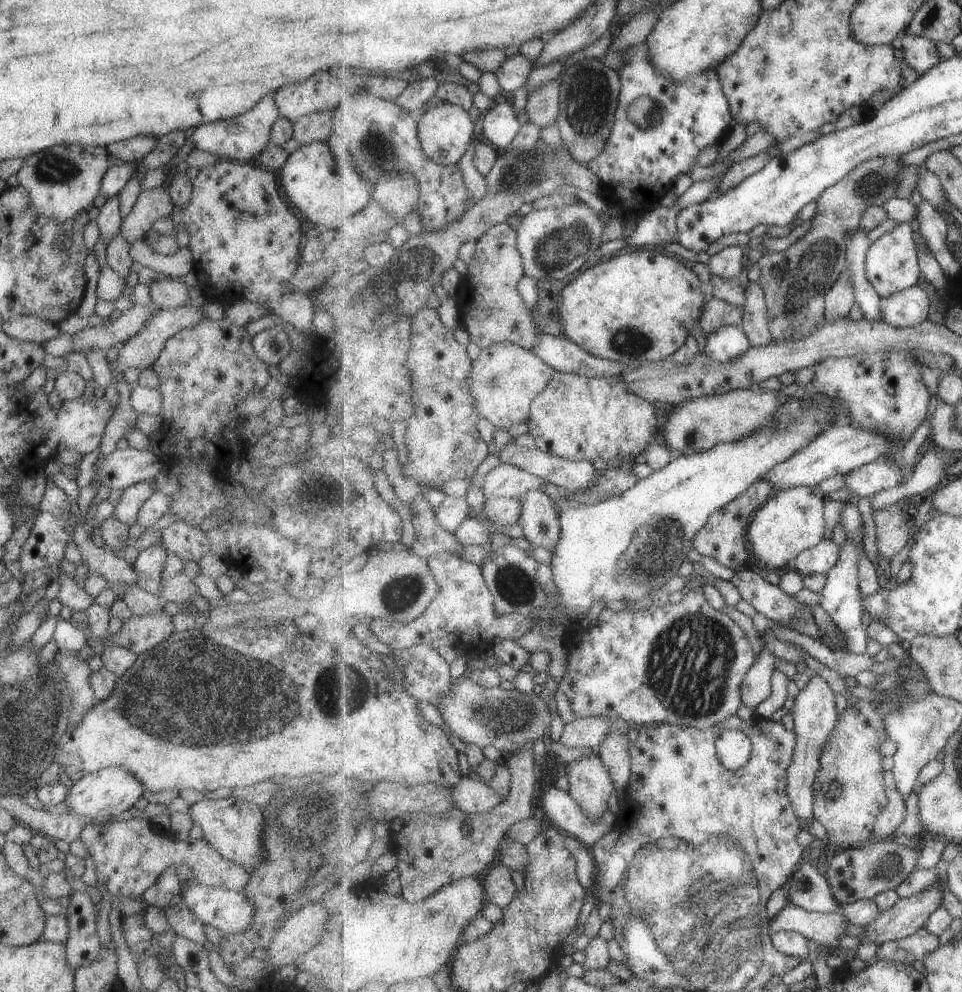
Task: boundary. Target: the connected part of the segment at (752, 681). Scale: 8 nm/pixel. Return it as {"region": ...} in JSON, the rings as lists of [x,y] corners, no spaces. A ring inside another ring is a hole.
{"region":[[[764,642],[759,661],[748,673],[743,684],[743,701],[746,706],[757,709],[760,704],[772,696],[773,676],[776,669],[777,654]]]}

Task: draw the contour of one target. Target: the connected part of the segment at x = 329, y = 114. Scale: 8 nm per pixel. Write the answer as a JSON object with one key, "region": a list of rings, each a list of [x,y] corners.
{"region":[[[323,110],[304,116],[293,124],[293,139],[300,145],[327,142],[333,127],[333,110]]]}

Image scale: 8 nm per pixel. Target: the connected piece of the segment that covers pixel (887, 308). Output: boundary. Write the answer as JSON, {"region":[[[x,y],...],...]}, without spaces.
{"region":[[[919,285],[883,297],[883,318],[898,328],[917,327],[930,318],[930,296]]]}

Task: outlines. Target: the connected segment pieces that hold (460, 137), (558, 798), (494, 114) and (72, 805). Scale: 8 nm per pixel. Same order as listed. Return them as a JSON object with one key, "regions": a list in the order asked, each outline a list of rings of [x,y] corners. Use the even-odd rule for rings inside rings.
{"regions":[[[[442,103],[419,115],[419,135],[427,155],[441,165],[456,165],[468,152],[475,138],[476,124],[467,108],[456,103]]],[[[556,786],[551,788],[544,796],[542,805],[545,815],[550,818],[553,826],[558,826],[570,836],[578,838],[584,846],[593,846],[602,836],[618,824],[618,814],[609,810],[606,818],[594,822],[585,814],[578,799],[569,791]]],[[[504,99],[497,101],[484,116],[484,140],[488,140],[494,146],[508,150],[522,129],[523,124],[516,114],[514,104]]],[[[109,767],[96,773],[86,773],[83,778],[68,787],[68,798],[65,799],[67,813],[88,819],[110,819],[111,816],[119,816],[134,807],[145,790],[139,780],[133,778],[123,767]]]]}

